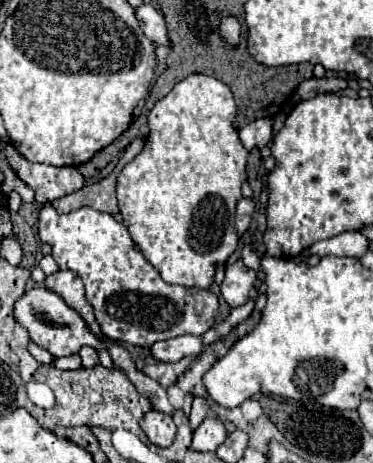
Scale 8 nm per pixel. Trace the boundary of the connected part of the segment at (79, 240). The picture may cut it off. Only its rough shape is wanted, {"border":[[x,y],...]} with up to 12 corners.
{"border":[[40,209],[104,337],[206,333],[218,299],[164,283],[110,213]]}

